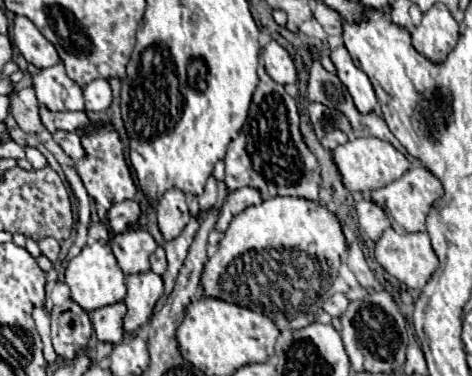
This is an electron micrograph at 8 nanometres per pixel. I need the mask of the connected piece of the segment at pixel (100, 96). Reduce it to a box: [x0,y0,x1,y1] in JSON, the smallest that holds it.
[84,80,112,112]

